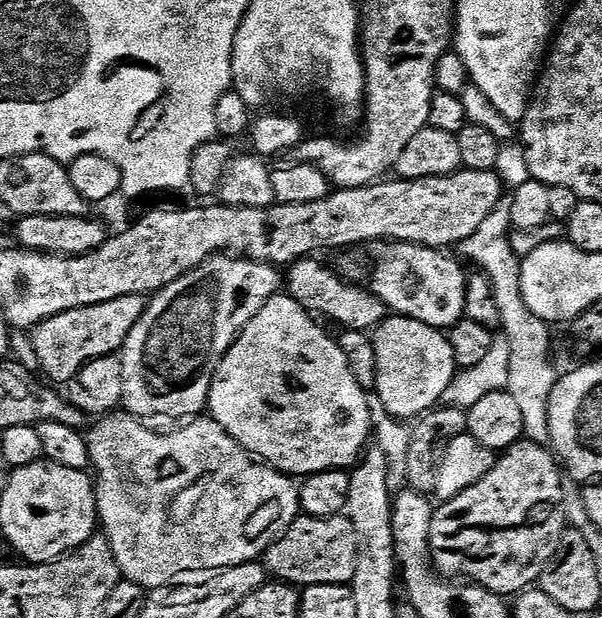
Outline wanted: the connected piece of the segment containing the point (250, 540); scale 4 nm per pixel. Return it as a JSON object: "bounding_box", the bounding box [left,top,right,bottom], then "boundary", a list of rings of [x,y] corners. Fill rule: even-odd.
{"bounding_box":[84,412,299,588],"boundary":[[[125,412],[103,414],[95,422],[98,423],[94,427],[91,425],[85,431],[84,437],[88,456],[90,457],[92,474],[96,479],[98,521],[101,533],[108,540],[110,550],[114,554],[114,559],[118,565],[118,573],[125,581],[134,582],[143,588],[153,588],[173,583],[183,576],[194,576],[199,572],[225,570],[228,566],[253,562],[261,559],[265,555],[266,549],[294,523],[295,518],[299,517],[299,487],[295,484],[293,486],[290,483],[293,481],[283,474],[282,471],[276,470],[273,466],[263,464],[261,461],[251,457],[247,450],[222,425],[214,421],[213,417],[195,417],[193,420],[179,425],[182,427],[179,430],[172,431],[171,434],[157,434],[156,431],[149,430],[146,427],[149,425],[143,419],[135,418],[133,414]]]}

